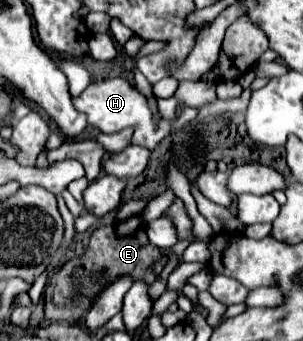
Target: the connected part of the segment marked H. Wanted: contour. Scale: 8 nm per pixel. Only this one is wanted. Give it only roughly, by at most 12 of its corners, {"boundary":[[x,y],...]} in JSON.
{"boundary":[[120,77],[92,81],[72,103],[112,135],[154,149],[174,123]]}

